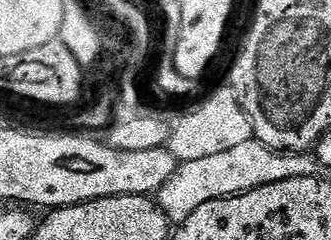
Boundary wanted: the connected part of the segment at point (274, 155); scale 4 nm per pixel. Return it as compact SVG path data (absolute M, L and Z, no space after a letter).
M254 140L247 144L238 144L236 148L231 148L227 152L218 152L216 156L207 156L204 160L180 163L171 180L167 180L167 184L163 184L163 188L157 191L155 200L163 208L170 223L180 224L187 220L187 216L191 216L191 212L195 212L195 208L200 208L202 204L207 204L216 198L246 194L255 188L263 188L267 184L279 184L283 180L314 177L313 166L315 167L314 159L308 153L291 154L287 150L273 150L267 144Z

